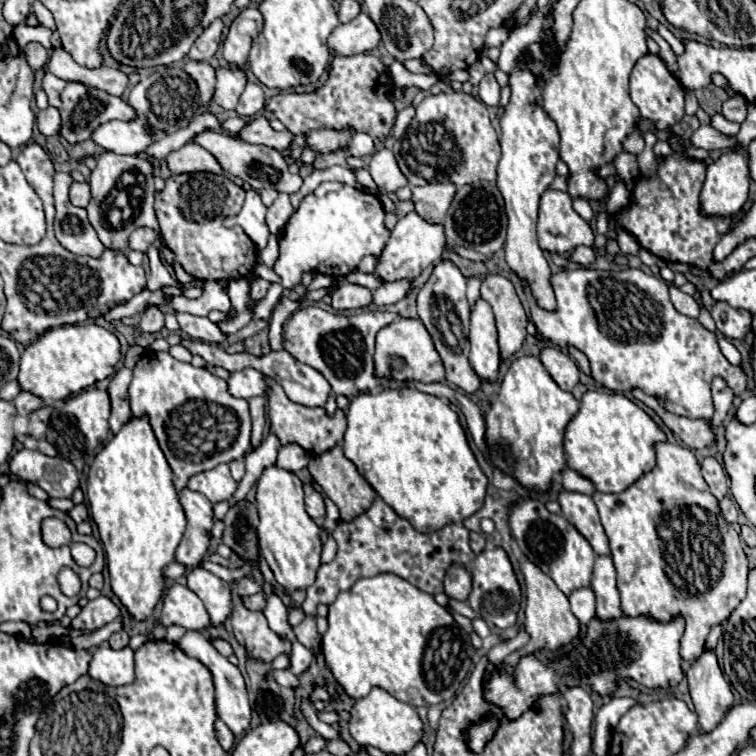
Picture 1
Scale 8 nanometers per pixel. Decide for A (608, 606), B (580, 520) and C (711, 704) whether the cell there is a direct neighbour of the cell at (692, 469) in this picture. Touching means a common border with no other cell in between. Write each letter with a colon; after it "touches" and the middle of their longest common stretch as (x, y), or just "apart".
A: touches (616, 584)
B: touches (601, 523)
C: touches (698, 656)

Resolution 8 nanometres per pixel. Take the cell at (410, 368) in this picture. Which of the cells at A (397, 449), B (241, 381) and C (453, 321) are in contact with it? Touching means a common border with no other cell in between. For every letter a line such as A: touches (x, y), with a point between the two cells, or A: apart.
A: touches (408, 384)
B: apart
C: touches (434, 347)

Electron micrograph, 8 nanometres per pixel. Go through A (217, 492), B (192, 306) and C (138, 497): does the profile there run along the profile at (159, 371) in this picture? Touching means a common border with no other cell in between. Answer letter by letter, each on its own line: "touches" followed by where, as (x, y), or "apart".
A: touches (205, 471)
B: apart
C: touches (160, 448)

